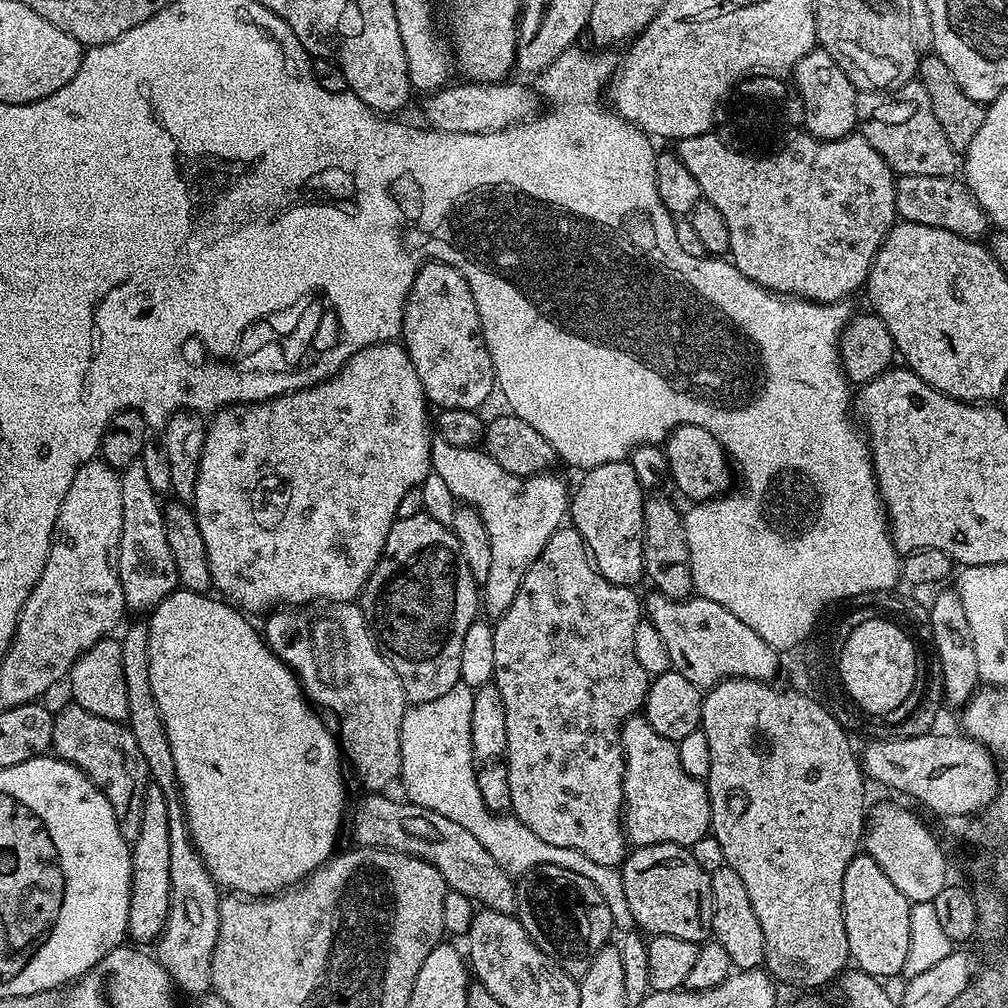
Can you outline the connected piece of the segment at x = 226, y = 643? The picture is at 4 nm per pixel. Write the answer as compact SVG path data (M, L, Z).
M177 590L165 598L157 608L152 609L150 619L147 621L148 633L150 634L150 686L154 686L154 698L158 702L158 710L162 714L162 722L166 726L166 738L170 742L170 754L174 754L174 770L178 774L180 783L180 799L184 801L184 817L188 819L188 832L192 836L192 841L199 852L206 870L212 875L212 880L224 890L232 894L243 894L246 896L269 896L284 891L285 888L292 887L293 884L300 883L310 875L310 873L325 864L327 860L337 851L336 839L340 836L340 827L346 824L346 808L344 812L344 803L348 800L348 792L344 789L344 772L340 769L340 748L337 739L328 733L327 728L310 712L311 705L300 686L300 681L293 674L291 668L284 663L268 646L259 631L252 629L252 624L241 609L217 598L212 594L202 592L190 592L187 590Z

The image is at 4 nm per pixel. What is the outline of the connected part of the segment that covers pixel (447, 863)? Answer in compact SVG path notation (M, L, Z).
M368 794L365 800L360 800L356 804L356 809L350 812L350 828L352 824L352 836L357 845L361 848L388 848L391 852L401 852L410 854L414 858L422 858L430 862L442 874L442 878L448 884L451 891L462 894L466 899L475 902L480 908L489 908L495 912L501 912L507 916L513 915L516 911L516 885L513 877L509 876L498 862L470 834L470 830L465 830L458 826L458 822L450 822L450 818L442 818L442 814L434 814L434 810L426 810L422 806L411 802L405 802L403 799L391 800L388 794Z

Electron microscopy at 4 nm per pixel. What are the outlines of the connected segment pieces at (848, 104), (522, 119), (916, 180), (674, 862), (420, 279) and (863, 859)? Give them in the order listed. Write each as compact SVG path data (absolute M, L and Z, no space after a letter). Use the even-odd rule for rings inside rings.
M817 46L810 54L803 56L794 69L794 87L800 93L804 107L803 131L819 140L837 140L843 136L853 135L857 127L856 89L842 74L842 66L830 58L824 49Z
M513 82L499 84L449 83L435 92L427 93L424 100L424 116L435 131L450 134L486 134L523 124L535 117L538 112L538 96L531 87Z
M899 175L895 188L897 215L918 226L934 226L950 230L967 240L983 241L990 232L990 221L972 192L961 179L954 176Z
M651 844L633 847L620 868L622 890L630 902L632 923L641 933L652 936L686 938L697 946L712 935L712 895L710 874L694 862L682 844Z
M426 262L418 270L404 304L402 343L414 370L418 370L429 405L437 409L483 409L488 395L497 387L474 294L470 294L463 274L449 264Z
M857 854L846 866L846 878L842 878L842 906L846 922L848 955L861 972L877 978L900 976L906 962L906 950L910 950L910 910L912 904L886 878L882 866L867 854Z

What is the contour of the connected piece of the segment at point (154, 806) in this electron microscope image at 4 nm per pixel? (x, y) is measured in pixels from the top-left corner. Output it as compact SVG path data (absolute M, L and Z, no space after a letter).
M149 783L144 790L144 805L140 811L140 829L138 838L131 841L132 854L132 893L130 894L130 910L128 911L128 936L136 940L155 942L160 938L160 932L166 922L168 899L170 898L170 826L166 818L166 798L162 798L162 790Z

